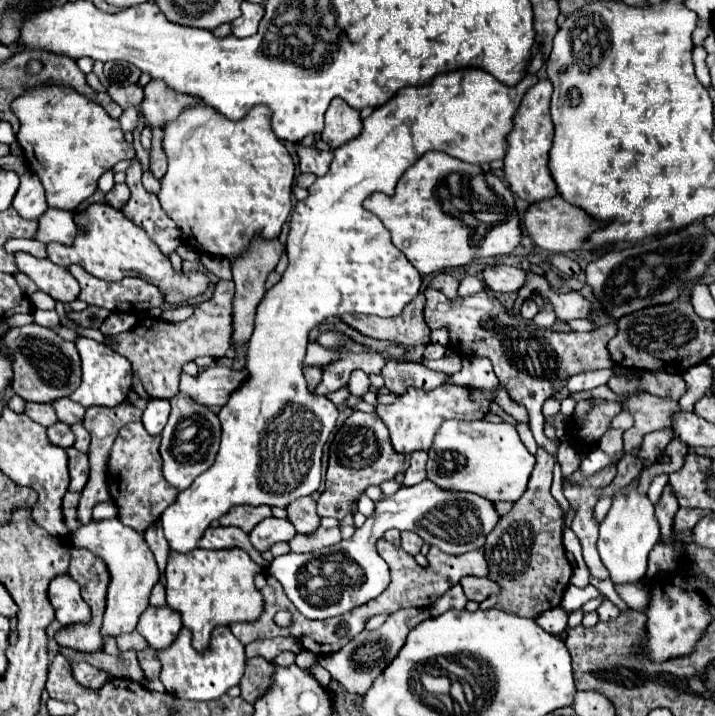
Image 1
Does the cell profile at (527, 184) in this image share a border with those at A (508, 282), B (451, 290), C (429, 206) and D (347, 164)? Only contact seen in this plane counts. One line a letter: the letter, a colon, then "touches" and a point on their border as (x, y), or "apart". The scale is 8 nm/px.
A: apart
B: apart
C: touches (509, 187)
D: touches (514, 117)

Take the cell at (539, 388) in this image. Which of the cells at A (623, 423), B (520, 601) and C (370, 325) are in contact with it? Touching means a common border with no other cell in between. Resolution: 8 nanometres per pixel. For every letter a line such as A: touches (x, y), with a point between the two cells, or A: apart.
A: apart
B: touches (547, 452)
C: touches (423, 314)

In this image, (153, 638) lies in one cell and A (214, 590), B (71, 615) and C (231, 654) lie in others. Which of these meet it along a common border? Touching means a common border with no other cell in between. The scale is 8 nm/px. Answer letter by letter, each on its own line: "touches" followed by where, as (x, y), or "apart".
A: touches (177, 613)
B: apart
C: touches (172, 641)

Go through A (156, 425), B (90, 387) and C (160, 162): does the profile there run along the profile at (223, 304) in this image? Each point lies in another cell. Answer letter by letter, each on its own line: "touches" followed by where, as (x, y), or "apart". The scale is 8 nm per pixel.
A: touches (161, 398)
B: touches (122, 355)
C: apart

